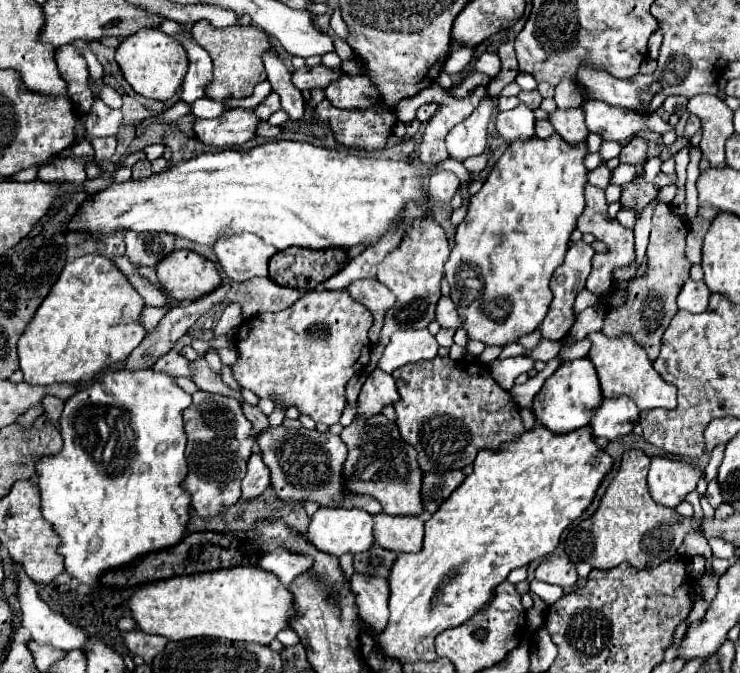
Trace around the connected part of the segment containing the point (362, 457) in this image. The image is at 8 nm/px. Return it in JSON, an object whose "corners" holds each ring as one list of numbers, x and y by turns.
{"corners":[[384,414,372,416,370,420,354,420,342,430,340,438,348,446,344,484,350,492,374,496,382,504,384,514,390,516,420,516,424,512,420,498,422,470,416,462,414,448,402,440,394,422]]}

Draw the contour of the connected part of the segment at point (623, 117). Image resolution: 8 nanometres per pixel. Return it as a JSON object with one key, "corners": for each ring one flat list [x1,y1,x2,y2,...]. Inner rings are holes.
{"corners":[[586,98,582,104,586,126,590,132,602,136,602,140,624,142,638,134,640,130,652,130,663,134,672,130,668,122,664,122,656,112,652,116,638,116,634,112,622,112,622,108,614,108,602,100]]}

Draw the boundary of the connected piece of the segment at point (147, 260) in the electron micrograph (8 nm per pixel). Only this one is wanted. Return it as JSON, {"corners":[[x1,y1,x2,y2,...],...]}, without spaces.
{"corners":[[124,232,126,254,136,266,156,266,170,252,174,252,174,236,164,232]]}

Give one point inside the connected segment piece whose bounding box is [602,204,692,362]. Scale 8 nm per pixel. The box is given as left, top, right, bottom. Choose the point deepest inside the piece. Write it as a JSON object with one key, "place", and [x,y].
{"place":[651,304]}

